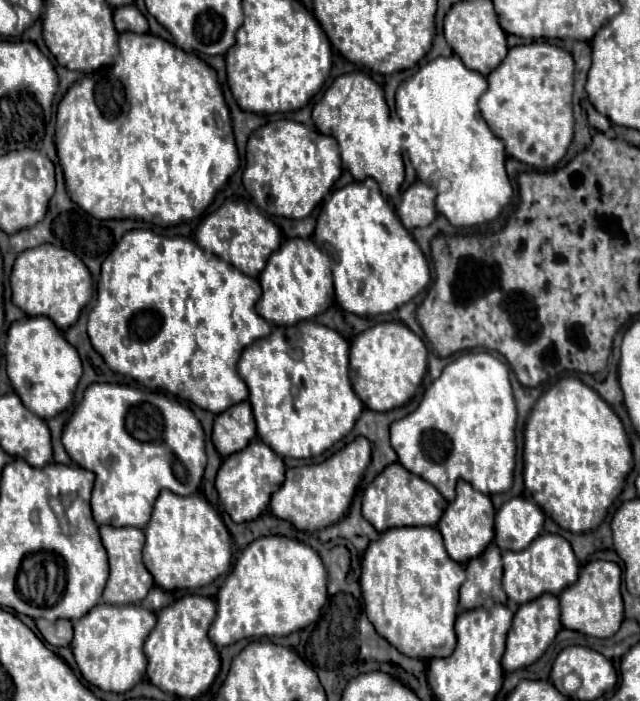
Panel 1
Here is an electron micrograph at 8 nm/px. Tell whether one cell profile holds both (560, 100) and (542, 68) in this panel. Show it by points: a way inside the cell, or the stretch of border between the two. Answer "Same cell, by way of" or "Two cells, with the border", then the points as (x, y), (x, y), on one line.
Same cell, by way of (546, 95), (537, 89)

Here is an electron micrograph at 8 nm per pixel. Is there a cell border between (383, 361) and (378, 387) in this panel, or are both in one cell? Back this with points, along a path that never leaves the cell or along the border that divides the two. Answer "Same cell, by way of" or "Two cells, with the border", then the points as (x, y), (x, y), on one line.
Same cell, by way of (388, 379), (382, 389)

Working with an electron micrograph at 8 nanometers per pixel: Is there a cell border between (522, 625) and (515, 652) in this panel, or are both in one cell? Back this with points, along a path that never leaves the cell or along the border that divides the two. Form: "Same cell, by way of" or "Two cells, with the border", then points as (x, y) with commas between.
Same cell, by way of (516, 641), (510, 645)

